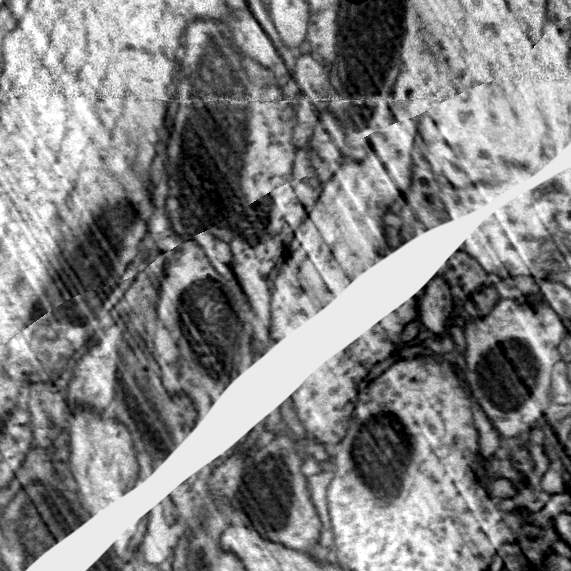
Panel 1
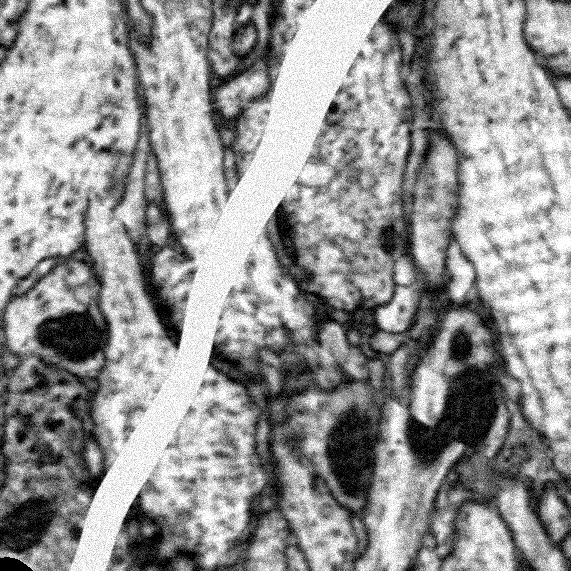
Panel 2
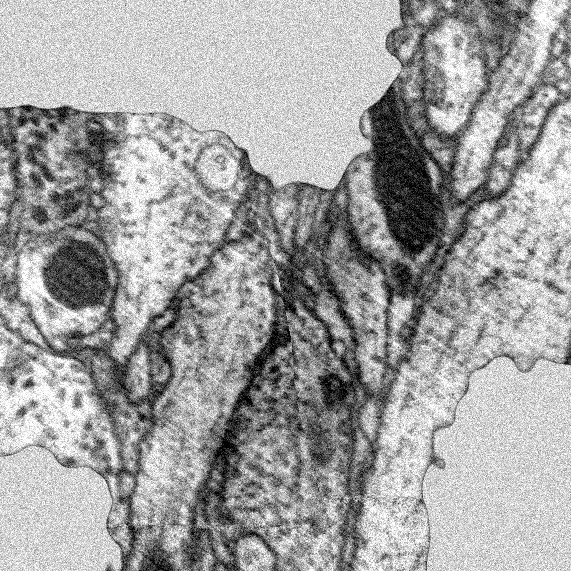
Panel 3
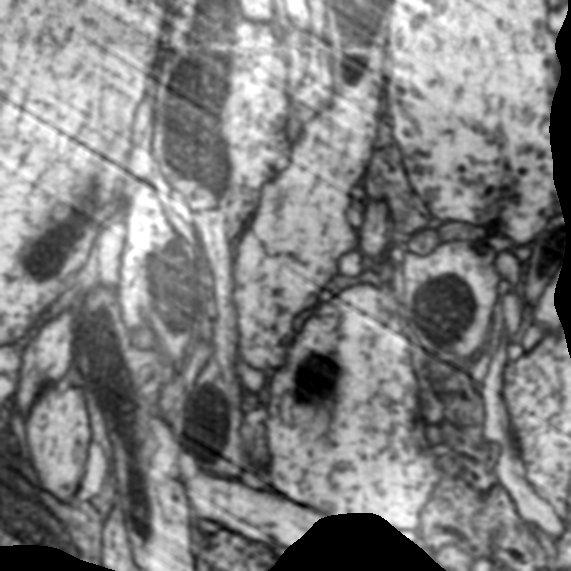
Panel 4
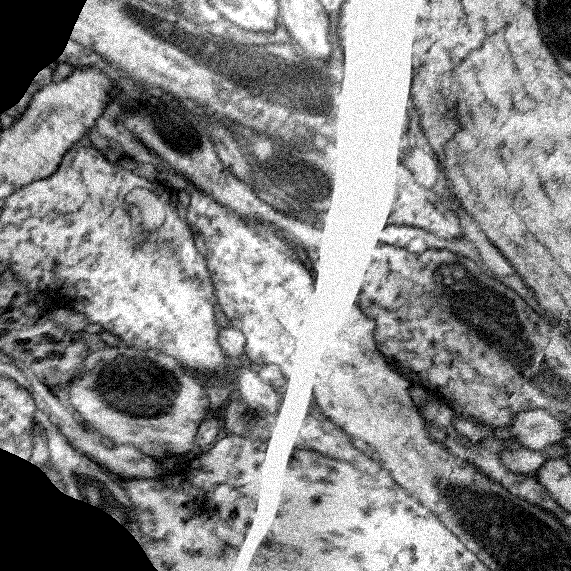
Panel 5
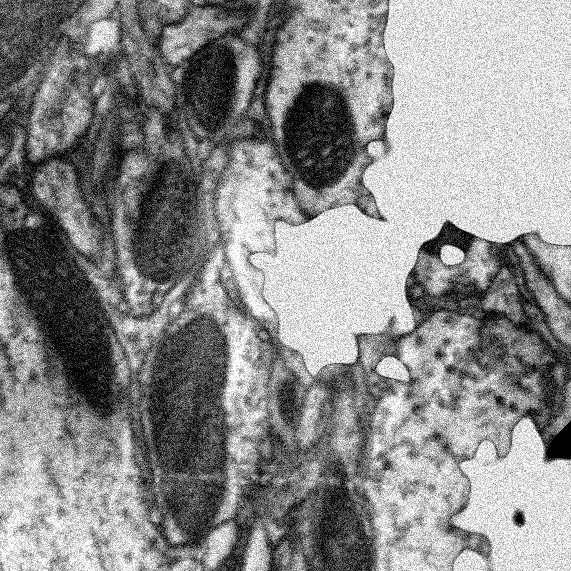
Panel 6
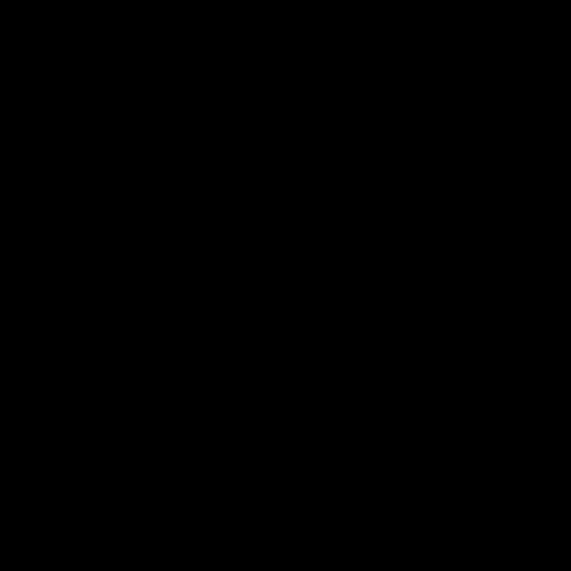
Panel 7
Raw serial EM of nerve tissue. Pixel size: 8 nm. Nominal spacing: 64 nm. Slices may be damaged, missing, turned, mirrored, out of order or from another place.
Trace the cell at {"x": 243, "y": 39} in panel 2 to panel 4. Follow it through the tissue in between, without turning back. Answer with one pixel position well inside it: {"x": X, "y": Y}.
{"x": 300, "y": 13}

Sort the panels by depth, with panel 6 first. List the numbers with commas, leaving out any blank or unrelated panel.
6, 1, 4, 5, 3, 2

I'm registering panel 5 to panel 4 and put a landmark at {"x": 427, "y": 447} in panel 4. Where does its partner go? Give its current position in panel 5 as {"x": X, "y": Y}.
{"x": 36, "y": 293}

